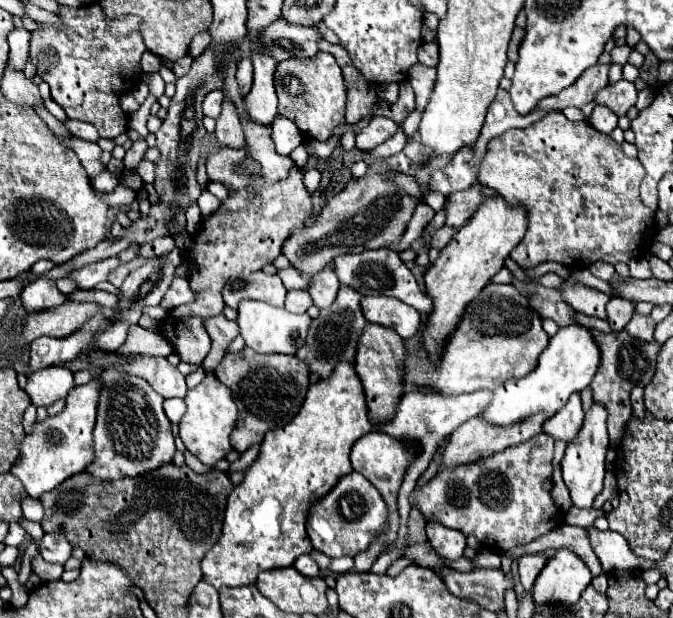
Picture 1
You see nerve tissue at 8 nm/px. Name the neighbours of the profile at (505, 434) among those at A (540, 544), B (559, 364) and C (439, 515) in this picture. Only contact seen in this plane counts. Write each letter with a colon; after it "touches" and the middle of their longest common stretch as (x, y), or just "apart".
A: apart
B: touches (513, 424)
C: touches (491, 454)

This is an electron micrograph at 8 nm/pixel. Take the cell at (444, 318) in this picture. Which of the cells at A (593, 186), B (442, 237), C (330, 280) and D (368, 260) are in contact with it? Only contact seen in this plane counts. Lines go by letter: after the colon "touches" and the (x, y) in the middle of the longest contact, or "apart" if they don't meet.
A: touches (527, 217)
B: touches (450, 240)
C: apart
D: touches (432, 302)

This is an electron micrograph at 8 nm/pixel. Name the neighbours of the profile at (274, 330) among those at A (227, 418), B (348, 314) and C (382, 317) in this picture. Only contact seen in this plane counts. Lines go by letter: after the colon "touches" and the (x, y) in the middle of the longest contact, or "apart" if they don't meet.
A: apart
B: touches (305, 338)
C: apart

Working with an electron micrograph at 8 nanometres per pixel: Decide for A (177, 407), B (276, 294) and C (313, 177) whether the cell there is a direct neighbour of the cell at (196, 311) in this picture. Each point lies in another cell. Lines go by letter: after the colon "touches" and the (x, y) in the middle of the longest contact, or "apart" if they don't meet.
A: apart
B: touches (222, 289)
C: touches (304, 182)

